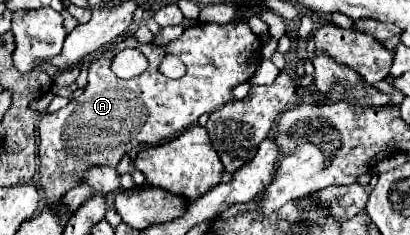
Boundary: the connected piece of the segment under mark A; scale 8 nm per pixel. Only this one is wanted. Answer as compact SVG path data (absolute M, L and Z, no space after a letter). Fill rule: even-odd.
M232 20L228 24L196 22L164 50L154 44L140 44L132 36L122 42L122 48L138 48L148 58L148 68L140 76L132 80L114 76L110 64L118 52L116 46L90 62L88 84L82 96L70 100L66 108L46 112L38 122L40 188L48 204L60 200L66 190L78 186L84 168L92 164L116 166L132 148L170 141L168 138L196 124L202 114L212 114L232 102L232 88L248 82L262 60L262 38L254 34L244 20ZM166 52L178 56L186 64L186 74L180 80L170 80L158 72Z

